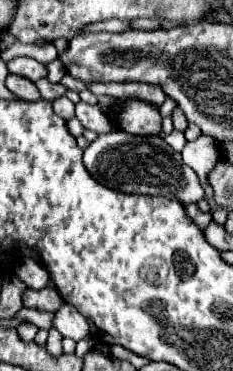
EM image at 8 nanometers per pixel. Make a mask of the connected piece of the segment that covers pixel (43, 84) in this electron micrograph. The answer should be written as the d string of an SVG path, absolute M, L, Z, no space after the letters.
M39 79L35 85L41 93L41 99L45 99L45 101L53 101L53 99L63 97L67 93L67 87L63 87L61 83L51 83L49 79Z

